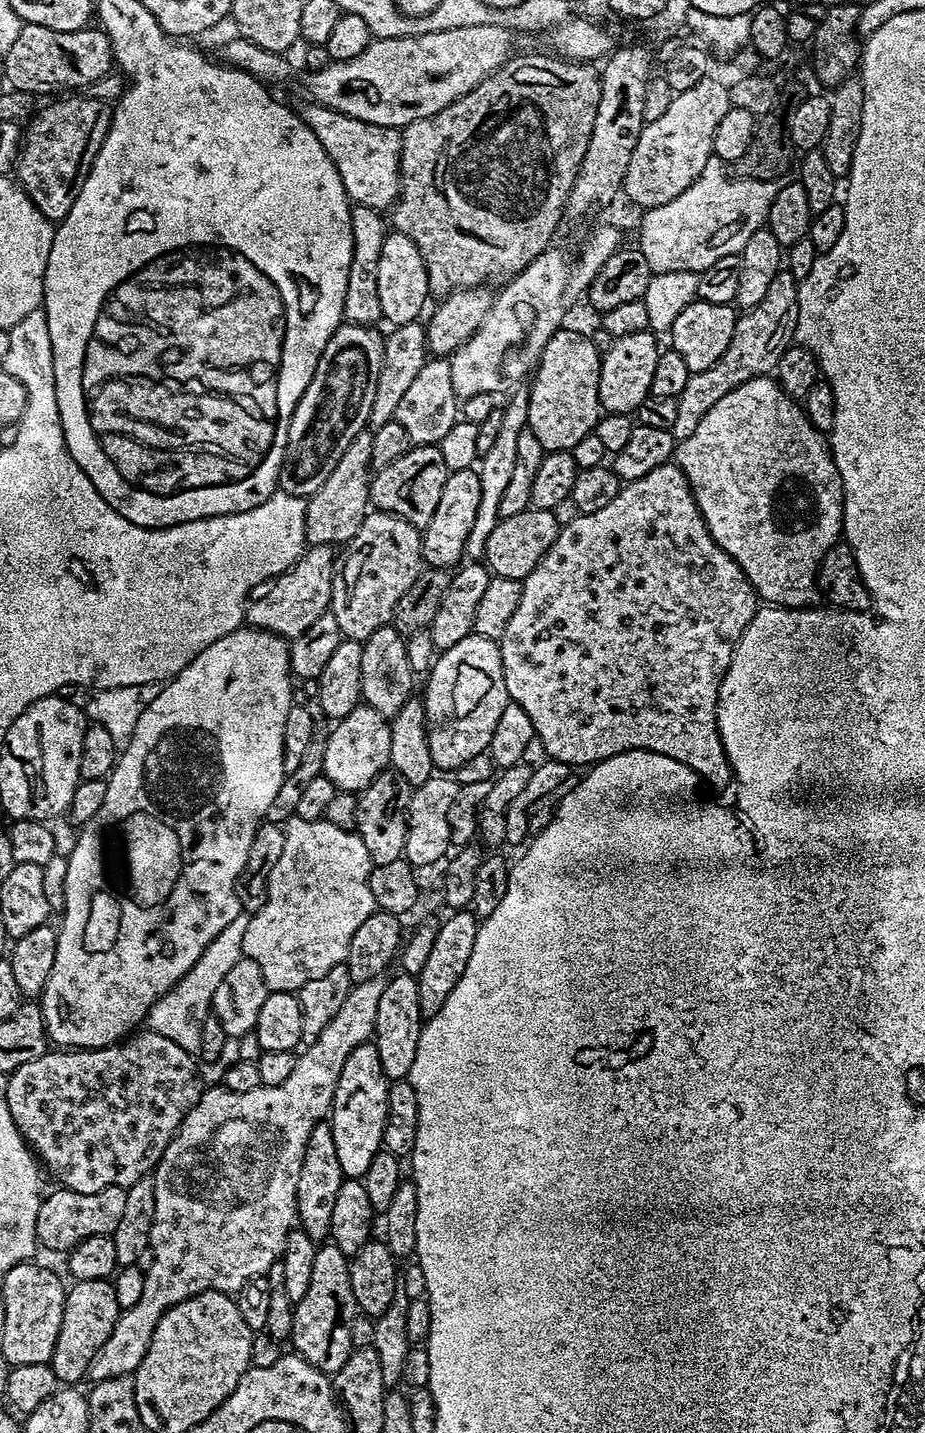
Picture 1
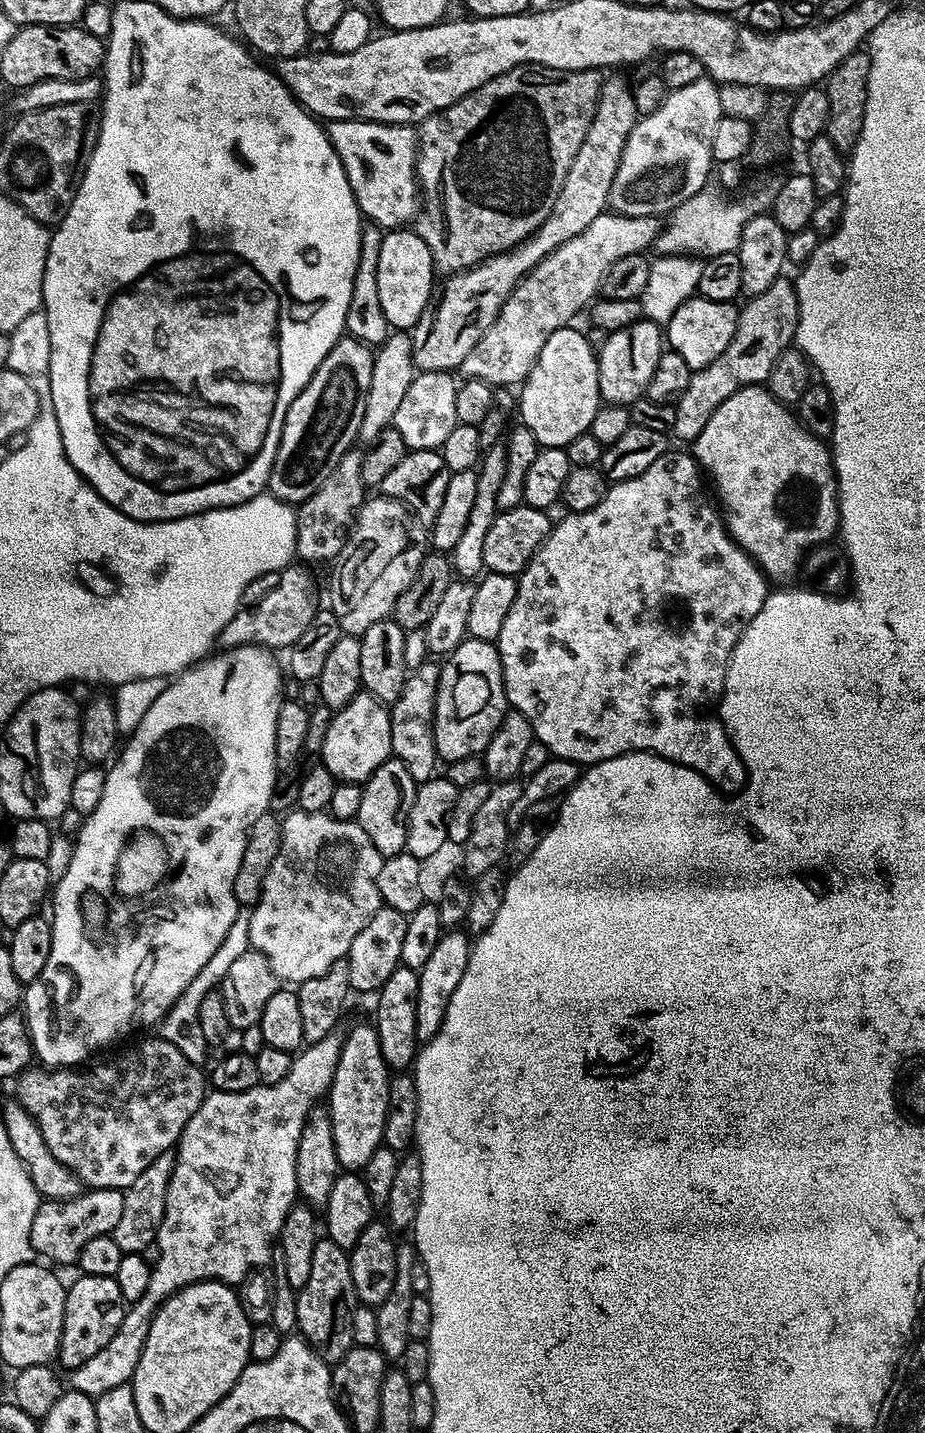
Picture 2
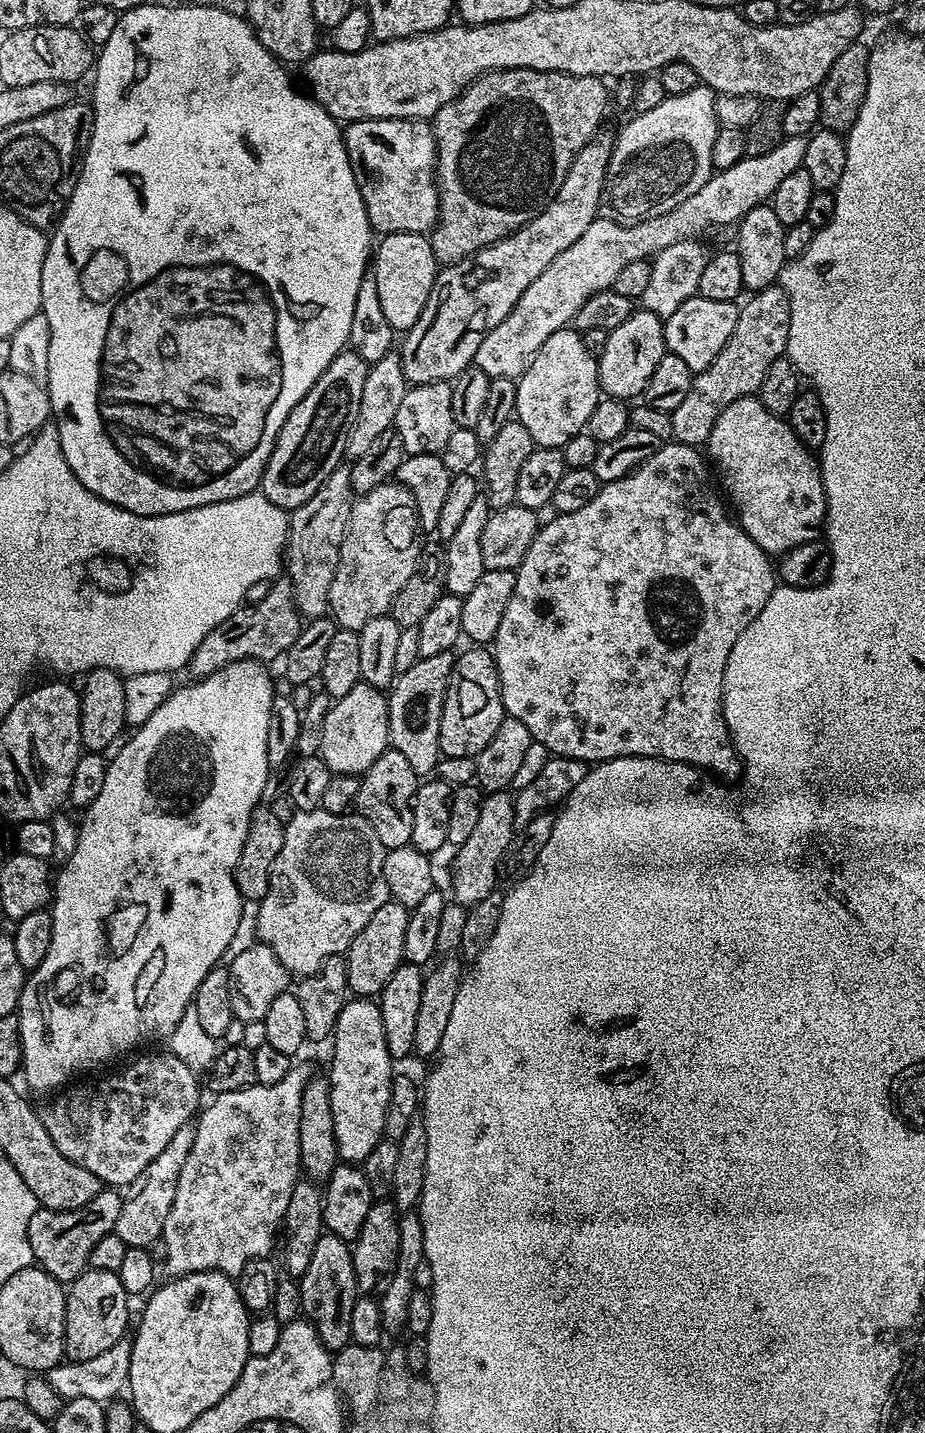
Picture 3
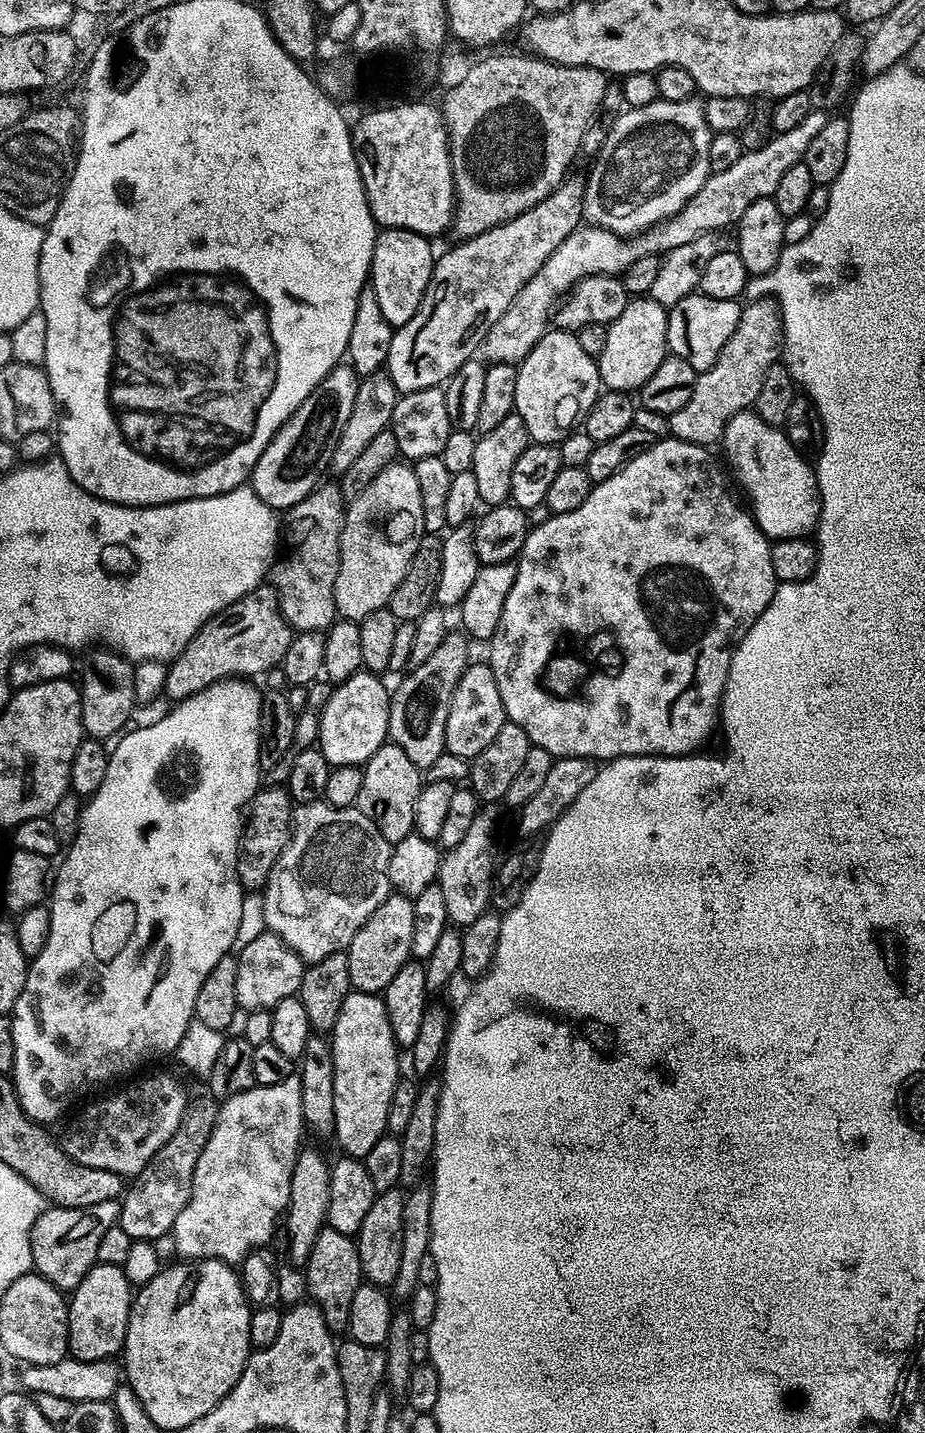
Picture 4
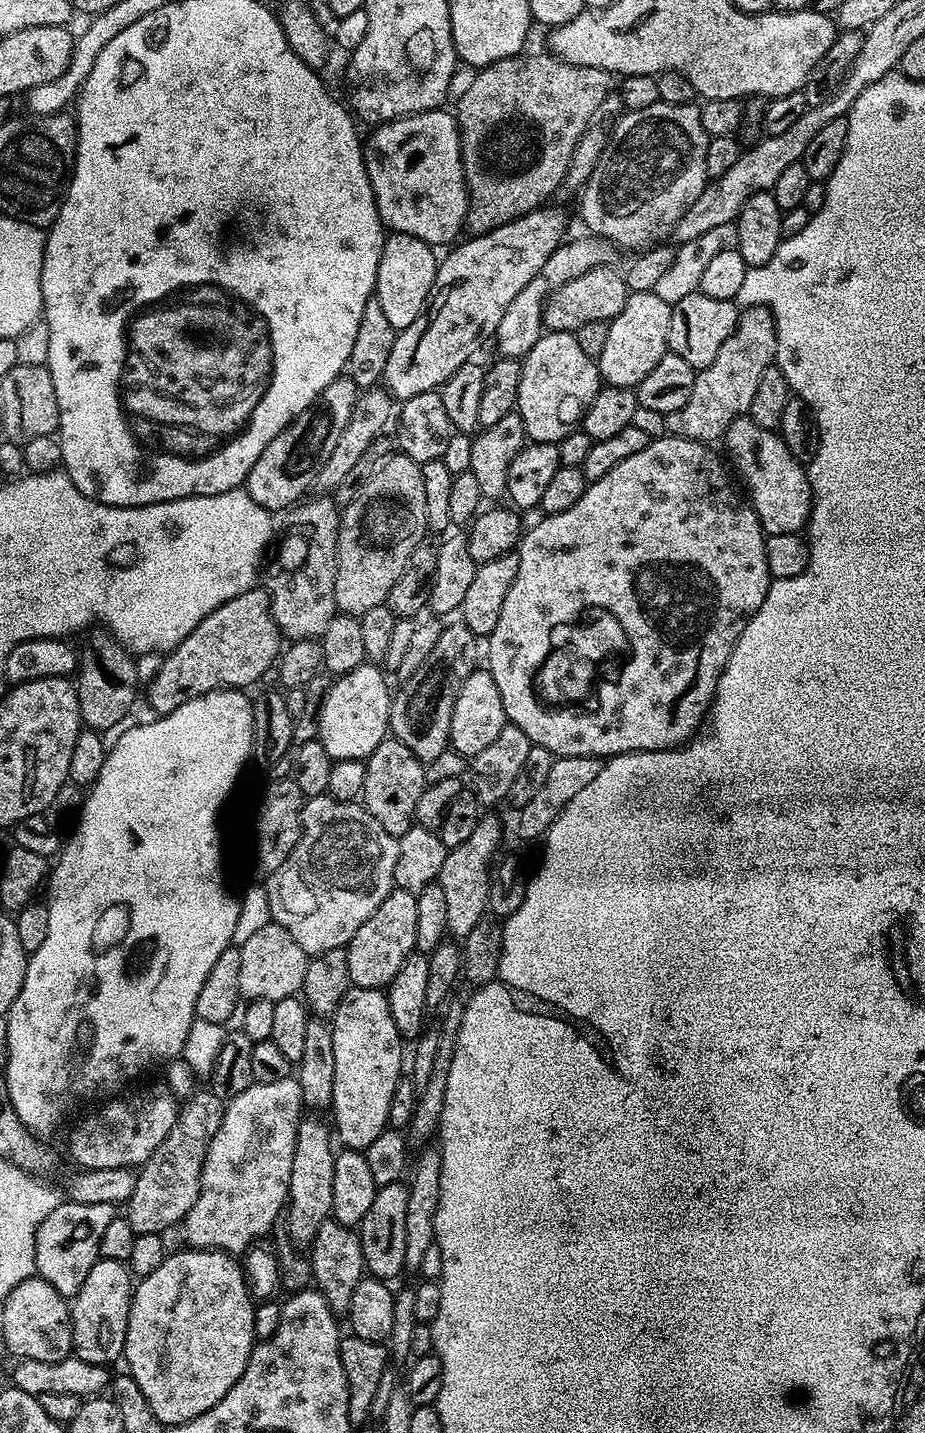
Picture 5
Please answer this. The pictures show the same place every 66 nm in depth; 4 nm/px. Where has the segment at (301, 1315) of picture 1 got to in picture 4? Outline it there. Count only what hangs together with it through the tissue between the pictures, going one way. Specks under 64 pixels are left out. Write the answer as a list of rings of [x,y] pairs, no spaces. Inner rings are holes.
[[[325,1226],[318,1234],[308,1255],[306,1277],[307,1295],[311,1303],[320,1309],[322,1318],[326,1318],[326,1326],[334,1334],[343,1333],[348,1326],[350,1302],[354,1298],[354,1290],[358,1290],[358,1286],[362,1283],[355,1239]]]

